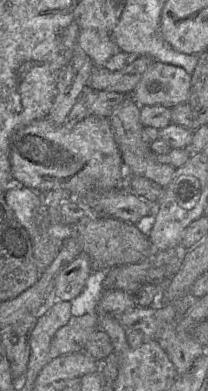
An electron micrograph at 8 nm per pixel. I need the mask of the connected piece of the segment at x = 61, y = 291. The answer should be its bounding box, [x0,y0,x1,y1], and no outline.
[53,251,92,301]

